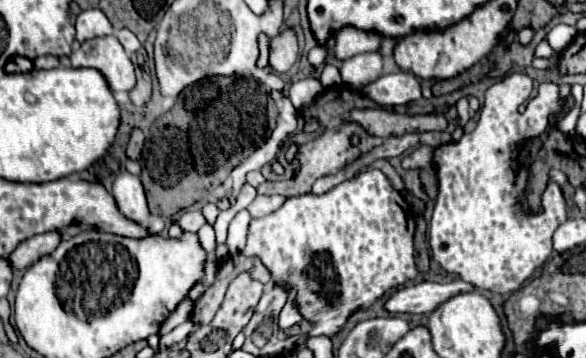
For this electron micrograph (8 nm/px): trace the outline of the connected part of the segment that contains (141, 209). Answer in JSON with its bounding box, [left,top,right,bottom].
[113,172,151,224]

